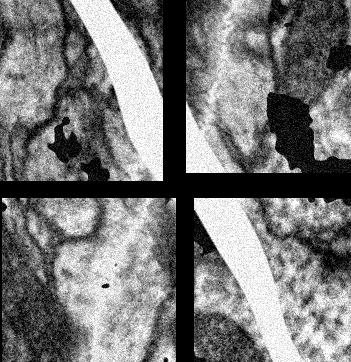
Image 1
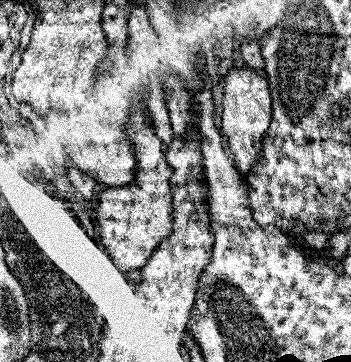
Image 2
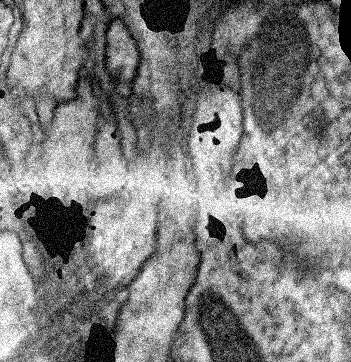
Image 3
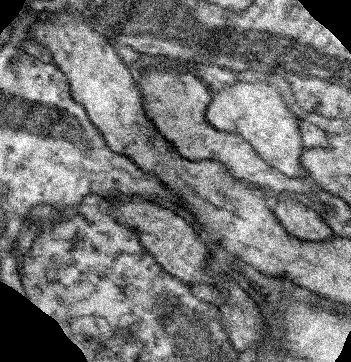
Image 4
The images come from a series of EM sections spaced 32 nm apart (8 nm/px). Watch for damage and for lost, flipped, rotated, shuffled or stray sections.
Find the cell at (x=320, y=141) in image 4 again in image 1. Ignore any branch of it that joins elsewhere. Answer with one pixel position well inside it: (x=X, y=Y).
(x=19, y=143)

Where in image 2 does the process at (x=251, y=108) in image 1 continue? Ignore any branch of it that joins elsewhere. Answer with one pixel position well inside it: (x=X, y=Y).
(x=247, y=109)

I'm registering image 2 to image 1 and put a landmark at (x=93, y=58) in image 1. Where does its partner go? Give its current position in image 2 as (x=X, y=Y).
(x=135, y=32)

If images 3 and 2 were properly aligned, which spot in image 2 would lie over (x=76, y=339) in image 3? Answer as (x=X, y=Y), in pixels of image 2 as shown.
(x=64, y=342)

